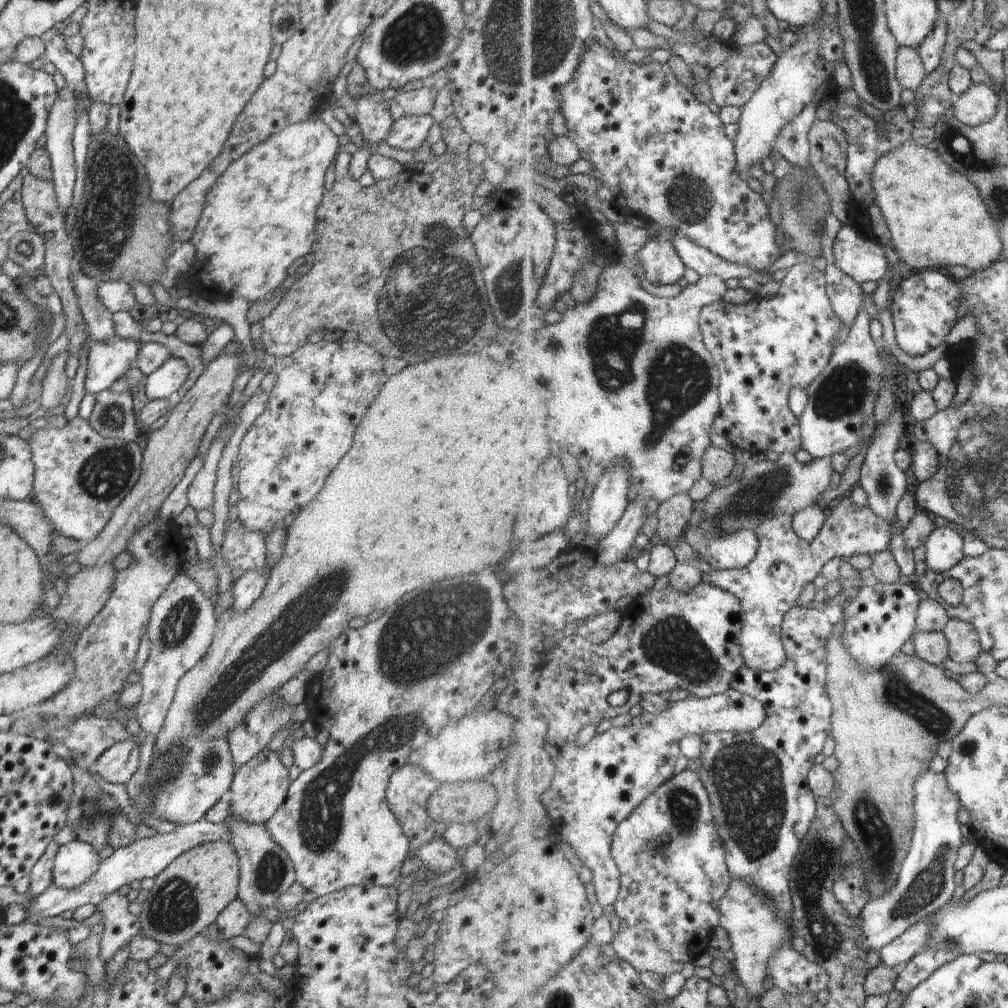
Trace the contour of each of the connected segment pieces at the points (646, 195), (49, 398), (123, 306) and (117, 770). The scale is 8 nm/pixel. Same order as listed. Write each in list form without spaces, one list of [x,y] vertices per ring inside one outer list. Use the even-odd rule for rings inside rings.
[[[596,41],[594,47],[588,48],[584,52],[579,69],[575,72],[575,77],[567,84],[567,87],[563,88],[561,113],[567,120],[568,136],[578,143],[582,156],[592,161],[593,171],[590,176],[596,178],[602,185],[608,186],[612,193],[618,192],[617,189],[619,188],[622,196],[625,196],[627,212],[642,214],[642,216],[650,218],[651,222],[675,228],[679,236],[688,237],[700,246],[719,254],[722,258],[739,265],[746,265],[758,272],[768,270],[776,260],[780,260],[786,253],[782,228],[777,227],[772,220],[769,204],[766,204],[762,194],[750,188],[750,184],[746,181],[746,175],[737,168],[737,148],[735,142],[726,136],[726,123],[723,121],[723,117],[712,112],[709,105],[700,102],[696,98],[695,92],[676,78],[670,64],[653,60],[642,63],[628,62],[624,54],[618,49],[612,50],[612,48]]]
[[[69,353],[52,356],[46,378],[43,380],[43,393],[39,396],[40,406],[49,410],[65,401],[65,395],[71,385],[65,373]]]
[[[99,281],[97,291],[100,302],[111,313],[132,310],[139,303],[133,295],[130,284],[124,281]]]
[[[126,739],[107,748],[98,760],[89,768],[90,773],[98,773],[104,780],[112,784],[126,784],[139,767],[139,742],[134,739]]]

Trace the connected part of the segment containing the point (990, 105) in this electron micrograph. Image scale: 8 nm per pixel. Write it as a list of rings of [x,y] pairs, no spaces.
[[[974,83],[954,102],[957,117],[967,125],[980,126],[992,122],[998,114],[1000,94],[992,85]]]

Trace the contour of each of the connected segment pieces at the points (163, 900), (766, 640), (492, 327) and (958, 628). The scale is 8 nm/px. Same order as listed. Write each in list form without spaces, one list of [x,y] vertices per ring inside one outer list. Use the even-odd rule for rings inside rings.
[[[214,841],[182,853],[155,878],[154,886],[148,890],[149,895],[137,916],[143,934],[159,944],[179,946],[196,935],[213,929],[218,915],[237,898],[239,874],[239,858],[232,843]]]
[[[849,493],[843,498],[831,516],[827,518],[823,532],[813,541],[804,540],[796,532],[794,516],[780,513],[768,517],[755,530],[761,540],[759,555],[752,564],[741,569],[713,569],[706,573],[704,583],[732,592],[743,602],[745,625],[741,635],[747,665],[759,671],[778,671],[786,664],[786,648],[782,636],[782,622],[790,608],[808,584],[821,583],[822,568],[836,556],[856,556],[882,552],[890,548],[893,536],[902,529],[896,519],[889,521],[878,517],[868,506],[859,509]],[[788,566],[788,576],[780,580],[774,570]]]
[[[453,114],[439,125],[442,140],[447,143],[448,150],[456,150],[458,161],[446,161],[432,173],[404,170],[393,176],[388,184],[386,179],[375,181],[369,187],[360,188],[354,195],[338,194],[342,188],[340,184],[350,182],[348,174],[351,156],[346,151],[338,152],[334,160],[336,178],[333,187],[322,195],[322,202],[316,212],[316,240],[311,250],[315,256],[312,268],[304,277],[295,279],[285,297],[260,322],[263,348],[272,356],[290,356],[305,345],[310,334],[318,330],[327,333],[335,329],[354,330],[360,341],[369,344],[384,358],[396,357],[409,364],[446,354],[474,352],[474,342],[476,352],[492,344],[500,328],[496,326],[485,293],[479,258],[469,232],[463,225],[463,218],[472,209],[474,190],[493,172],[469,161],[465,148],[473,140]],[[394,288],[404,288],[406,292],[400,294]]]
[[[952,619],[943,630],[950,643],[951,656],[956,662],[977,662],[984,654],[978,629],[960,619]]]

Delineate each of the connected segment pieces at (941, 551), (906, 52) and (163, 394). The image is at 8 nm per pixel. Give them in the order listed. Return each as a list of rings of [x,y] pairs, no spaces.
[[[937,528],[926,544],[928,568],[940,572],[952,570],[966,559],[966,537],[954,528]]]
[[[902,46],[897,60],[897,73],[902,86],[918,94],[929,74],[919,49]]]
[[[172,356],[160,368],[147,375],[144,392],[151,399],[168,399],[187,381],[190,369],[182,359]]]

